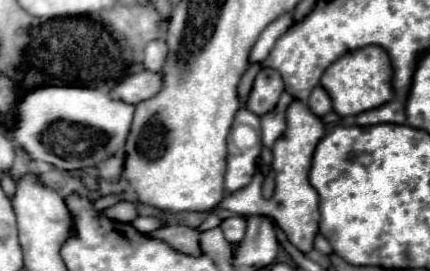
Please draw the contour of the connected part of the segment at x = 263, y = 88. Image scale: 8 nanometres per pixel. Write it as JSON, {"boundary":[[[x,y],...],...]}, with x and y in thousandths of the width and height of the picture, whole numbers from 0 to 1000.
{"boundary":[[[609,251],[591,288],[586,332],[572,369],[572,399],[600,428],[614,428],[642,391],[656,332],[660,303],[651,266],[637,251]]]}

